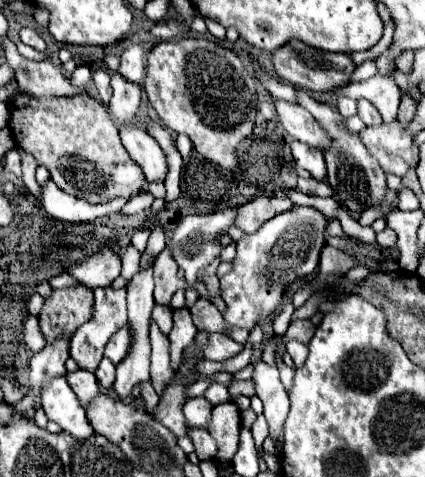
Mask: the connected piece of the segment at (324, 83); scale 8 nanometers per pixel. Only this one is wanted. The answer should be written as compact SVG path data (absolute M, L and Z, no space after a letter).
M290 40L288 44L276 48L272 52L272 66L274 66L276 78L290 82L294 86L300 86L300 88L316 90L316 92L324 92L324 90L332 90L336 86L348 84L348 76L354 70L354 64L348 54L324 52L324 50L304 44L302 40Z

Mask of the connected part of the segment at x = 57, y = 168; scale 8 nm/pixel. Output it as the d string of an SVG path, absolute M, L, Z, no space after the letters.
M18 94L8 106L8 128L12 130L16 144L30 152L40 166L48 168L60 190L84 198L90 204L106 204L118 196L132 198L146 186L142 168L128 156L118 138L118 126L100 100L88 94L64 100Z

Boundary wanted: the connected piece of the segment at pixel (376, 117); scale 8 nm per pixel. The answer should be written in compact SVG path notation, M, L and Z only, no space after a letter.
M360 98L360 100L358 100L358 116L362 118L362 122L364 122L366 126L382 124L382 116L380 116L380 112L378 112L376 106L372 106L370 100L366 100L366 98Z

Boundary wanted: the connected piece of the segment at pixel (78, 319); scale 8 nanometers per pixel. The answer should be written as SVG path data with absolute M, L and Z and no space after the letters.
M84 286L62 288L44 300L40 328L46 340L52 342L60 334L72 336L76 328L88 322L88 316L92 316L92 290Z

